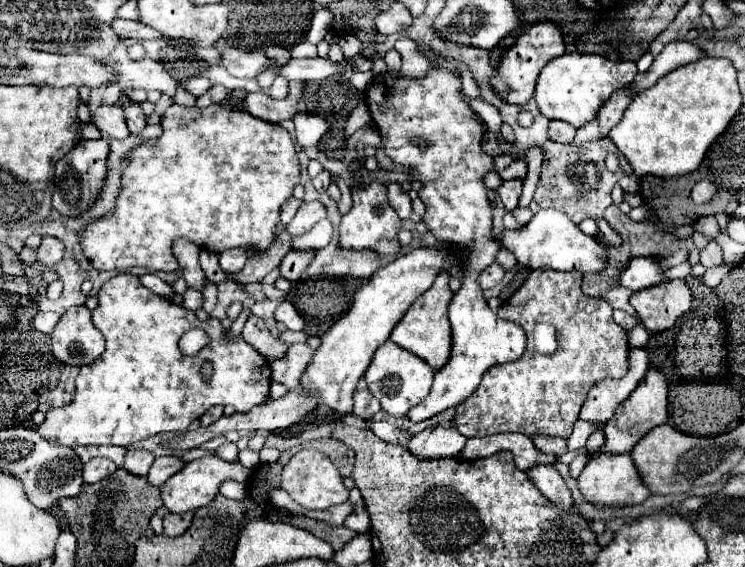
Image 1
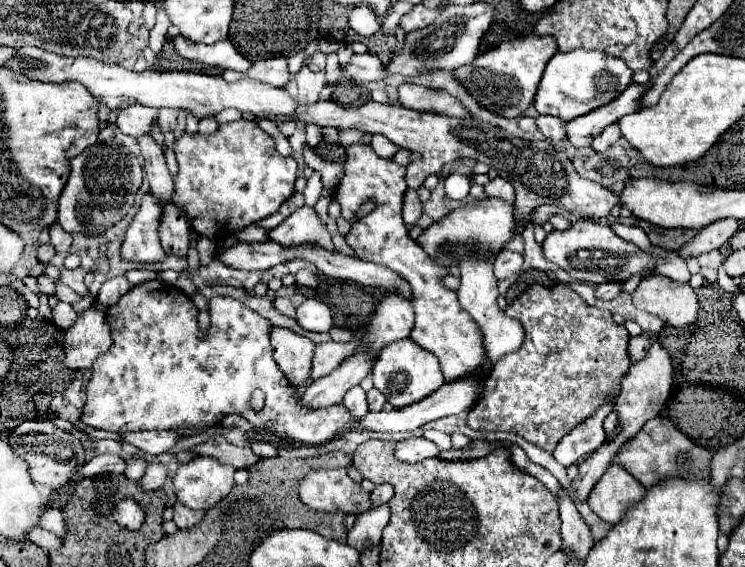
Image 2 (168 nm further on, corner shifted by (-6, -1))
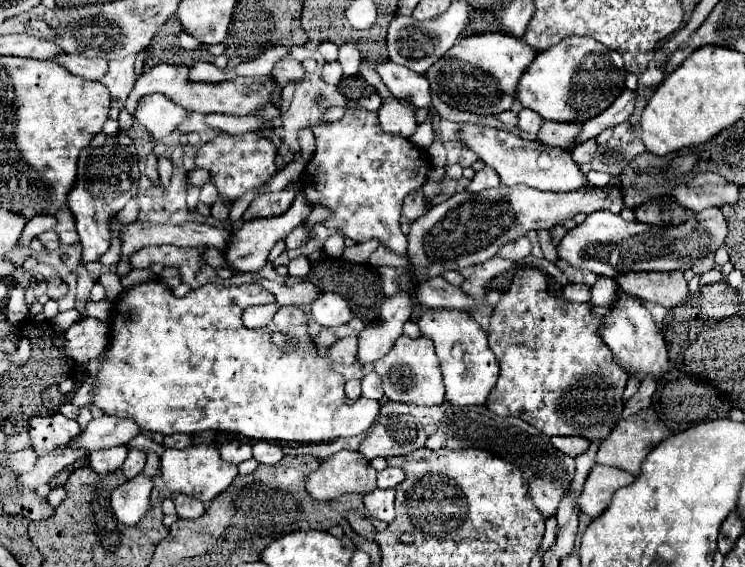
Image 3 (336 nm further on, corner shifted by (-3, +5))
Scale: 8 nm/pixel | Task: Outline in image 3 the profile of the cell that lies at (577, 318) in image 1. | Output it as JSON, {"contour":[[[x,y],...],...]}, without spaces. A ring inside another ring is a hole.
{"contour":[[[534,267],[518,269],[510,289],[494,307],[490,319],[490,349],[500,363],[500,377],[492,389],[486,407],[494,415],[520,417],[544,435],[576,435],[588,441],[604,441],[624,411],[622,393],[628,381],[628,371],[620,367],[608,345],[598,335],[600,317],[590,313],[588,303],[570,303],[546,291],[544,273]]]}

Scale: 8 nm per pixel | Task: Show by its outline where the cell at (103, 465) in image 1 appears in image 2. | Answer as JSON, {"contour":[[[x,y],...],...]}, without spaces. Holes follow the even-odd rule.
{"contour":[[[95,455],[81,469],[83,477],[95,477],[101,473],[123,473],[125,461],[119,455]]]}

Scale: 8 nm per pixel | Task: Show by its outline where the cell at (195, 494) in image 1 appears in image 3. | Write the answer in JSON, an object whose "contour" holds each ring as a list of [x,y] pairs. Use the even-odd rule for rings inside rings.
{"contour":[[[190,445],[186,449],[166,449],[160,461],[162,461],[160,465],[162,481],[166,483],[166,489],[170,493],[184,493],[204,501],[206,505],[216,495],[220,495],[238,475],[238,467],[234,463],[224,461],[214,445]]]}

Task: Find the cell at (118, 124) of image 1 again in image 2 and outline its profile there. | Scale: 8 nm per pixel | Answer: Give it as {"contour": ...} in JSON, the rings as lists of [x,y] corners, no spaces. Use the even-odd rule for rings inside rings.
{"contour":[[[133,103],[117,113],[117,127],[121,133],[129,137],[139,137],[149,131],[155,117],[157,117],[157,109]]]}

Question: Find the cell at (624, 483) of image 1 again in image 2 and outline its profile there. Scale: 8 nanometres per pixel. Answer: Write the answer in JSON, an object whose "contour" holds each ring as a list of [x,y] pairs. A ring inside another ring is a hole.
{"contour":[[[611,465],[589,493],[589,507],[607,523],[615,525],[625,517],[627,509],[637,505],[645,495],[645,487],[621,465]]]}

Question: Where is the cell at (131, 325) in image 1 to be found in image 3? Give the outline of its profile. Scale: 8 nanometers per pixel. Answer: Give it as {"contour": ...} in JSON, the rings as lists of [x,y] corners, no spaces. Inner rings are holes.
{"contour":[[[148,281],[130,291],[124,291],[112,309],[112,343],[104,353],[102,369],[94,389],[94,405],[106,415],[130,417],[142,431],[172,433],[202,433],[224,431],[240,433],[256,441],[278,443],[326,443],[338,437],[354,437],[366,433],[376,423],[382,403],[374,399],[348,399],[344,395],[344,375],[336,373],[328,359],[312,345],[308,335],[308,317],[300,307],[280,307],[268,325],[246,329],[242,309],[252,305],[276,303],[274,295],[260,283],[244,285],[202,285],[178,299],[162,281]],[[280,331],[288,337],[286,347],[270,341],[270,335]]]}

